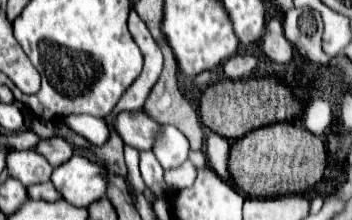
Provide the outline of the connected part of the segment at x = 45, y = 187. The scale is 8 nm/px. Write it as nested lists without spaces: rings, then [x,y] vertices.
[[[46,182],[46,184],[34,184],[28,188],[30,192],[30,198],[34,200],[48,200],[48,202],[54,202],[54,200],[60,200],[60,192],[54,188],[52,182]]]

